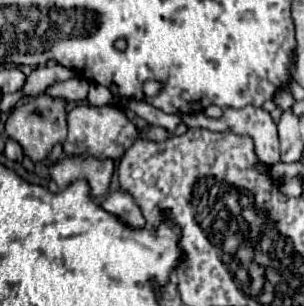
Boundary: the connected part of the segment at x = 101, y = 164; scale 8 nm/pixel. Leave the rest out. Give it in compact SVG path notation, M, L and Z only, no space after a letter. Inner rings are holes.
M67 157L51 167L51 179L65 189L67 185L85 179L91 189L91 197L101 197L109 191L111 177L115 171L113 159L93 159L93 157Z

